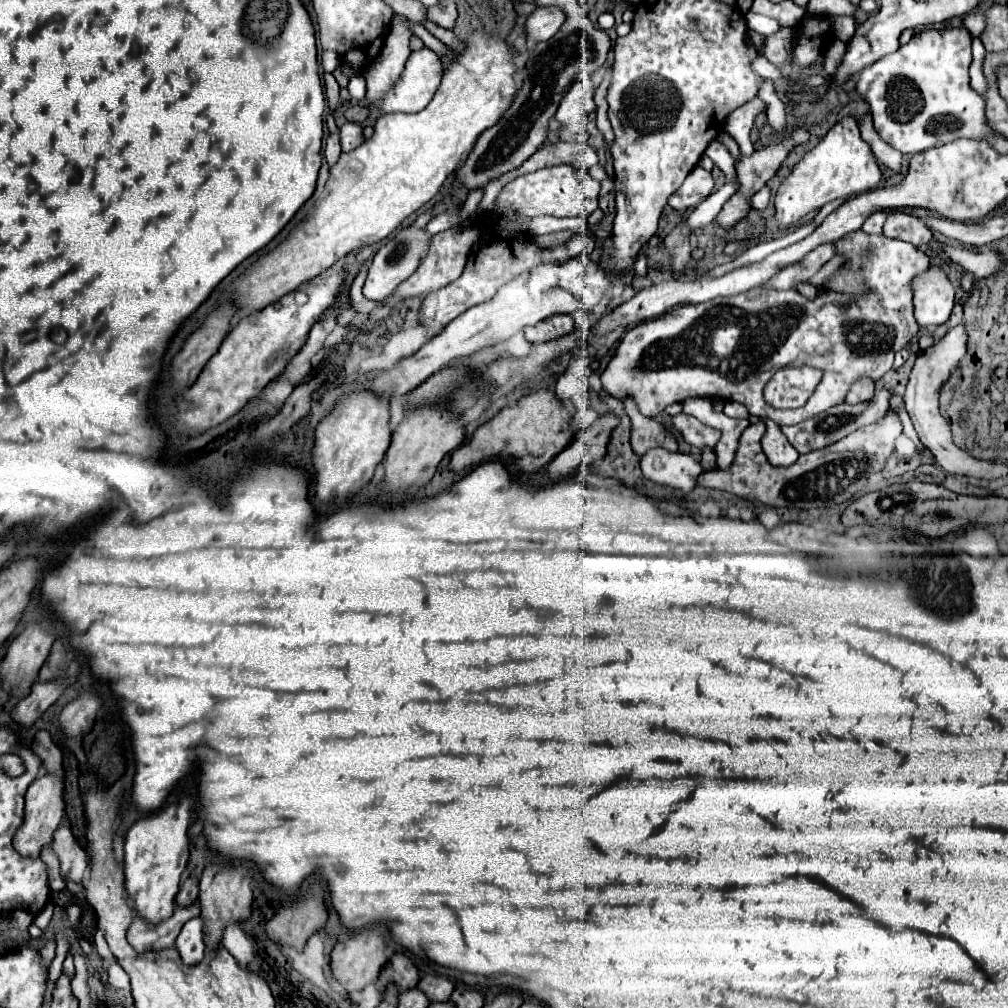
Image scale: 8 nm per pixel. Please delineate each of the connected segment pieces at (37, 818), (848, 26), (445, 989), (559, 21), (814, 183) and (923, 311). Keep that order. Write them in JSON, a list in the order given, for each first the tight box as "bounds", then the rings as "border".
[{"bounds":[14,774,64,858],"border":[[[44,774],[40,778],[36,778],[26,792],[26,810],[24,810],[24,824],[18,830],[16,838],[14,838],[14,848],[28,858],[36,858],[42,850],[42,846],[52,842],[52,834],[56,832],[56,828],[62,822],[64,816],[64,798],[62,798],[62,790],[64,784],[60,780],[58,774]]]},{"bounds":[828,16,856,42],"border":[[[830,16],[828,18],[830,22],[830,30],[832,30],[832,36],[836,40],[842,40],[842,42],[848,42],[852,36],[854,36],[854,28],[856,28],[856,22],[852,16]]]},{"bounds":[418,974,454,1002],"border":[[[426,974],[418,982],[418,988],[422,992],[426,992],[430,1002],[446,1002],[446,1000],[450,1000],[450,996],[454,992],[454,982],[450,978],[446,978],[446,976]]]},{"bounds":[526,8,566,42],"border":[[[536,8],[528,18],[526,18],[526,34],[528,38],[534,38],[536,42],[550,40],[564,24],[566,14],[560,8]]]},{"bounds":[774,118,882,232],"border":[[[844,118],[838,124],[834,124],[828,134],[814,146],[794,168],[788,178],[778,188],[778,194],[774,198],[776,206],[776,226],[780,232],[798,228],[800,220],[826,206],[832,200],[838,198],[854,198],[858,194],[870,192],[880,184],[882,172],[876,164],[876,158],[866,146],[866,142],[860,138],[860,130],[854,118]]]},{"bounds":[914,266,954,326],"border":[[[930,266],[922,278],[914,280],[914,310],[920,326],[944,324],[954,308],[954,286],[944,270]]]}]

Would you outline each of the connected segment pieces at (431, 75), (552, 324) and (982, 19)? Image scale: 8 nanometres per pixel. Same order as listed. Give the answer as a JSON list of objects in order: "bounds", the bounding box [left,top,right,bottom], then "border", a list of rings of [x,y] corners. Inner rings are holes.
[{"bounds":[382,48,442,112],"border":[[[422,48],[412,52],[394,90],[382,100],[382,112],[418,112],[434,96],[442,78],[440,58]]]},{"bounds":[526,314,574,344],"border":[[[562,314],[562,316],[554,316],[548,318],[544,322],[538,322],[532,328],[526,328],[526,340],[532,344],[540,344],[540,342],[548,342],[554,338],[560,338],[564,334],[574,332],[574,318],[570,314]]]},{"bounds":[962,14,986,38],"border":[[[968,14],[968,16],[962,20],[962,24],[970,30],[972,36],[980,38],[980,36],[984,34],[984,30],[986,30],[986,16],[984,16],[984,14]]]}]

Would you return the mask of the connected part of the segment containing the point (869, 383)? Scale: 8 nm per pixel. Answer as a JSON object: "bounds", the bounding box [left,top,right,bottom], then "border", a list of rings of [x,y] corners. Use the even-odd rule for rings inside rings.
{"bounds":[846,378,874,404],"border":[[[860,378],[858,382],[854,382],[854,386],[848,390],[846,394],[846,402],[854,404],[854,402],[866,402],[866,398],[870,398],[870,394],[874,394],[874,380],[870,378]]]}

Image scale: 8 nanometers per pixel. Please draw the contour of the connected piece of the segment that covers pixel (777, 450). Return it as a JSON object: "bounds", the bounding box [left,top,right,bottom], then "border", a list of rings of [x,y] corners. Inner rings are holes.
{"bounds":[762,420,798,466],"border":[[[764,420],[764,424],[768,426],[766,436],[762,438],[762,450],[768,458],[768,462],[772,466],[790,466],[798,460],[798,452],[794,450],[794,446],[788,442],[788,438],[784,434],[780,434],[778,424],[774,424],[772,420]]]}

